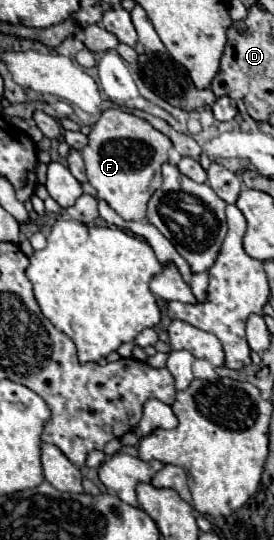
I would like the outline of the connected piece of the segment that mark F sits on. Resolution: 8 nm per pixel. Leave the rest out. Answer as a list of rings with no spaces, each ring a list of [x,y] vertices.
[[[109,108],[91,128],[89,144],[81,156],[85,160],[87,178],[97,190],[97,198],[105,200],[123,220],[143,220],[149,198],[163,182],[161,166],[167,162],[171,146],[171,140],[149,122],[119,108]]]

